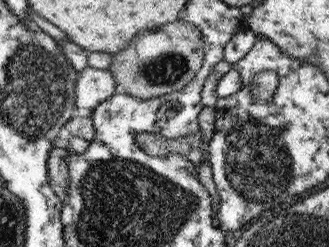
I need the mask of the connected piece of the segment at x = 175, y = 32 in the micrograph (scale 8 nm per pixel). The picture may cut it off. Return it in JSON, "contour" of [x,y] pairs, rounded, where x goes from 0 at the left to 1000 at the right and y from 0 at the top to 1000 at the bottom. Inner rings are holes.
{"contour":[[[544,73],[538,85],[435,130],[398,170],[404,211],[365,202],[340,223],[331,283],[353,324],[353,377],[386,377],[422,401],[465,401],[562,356],[620,251],[620,162],[590,97]],[[416,219],[416,251],[410,251]],[[362,235],[380,235],[380,279],[362,275]]]}

